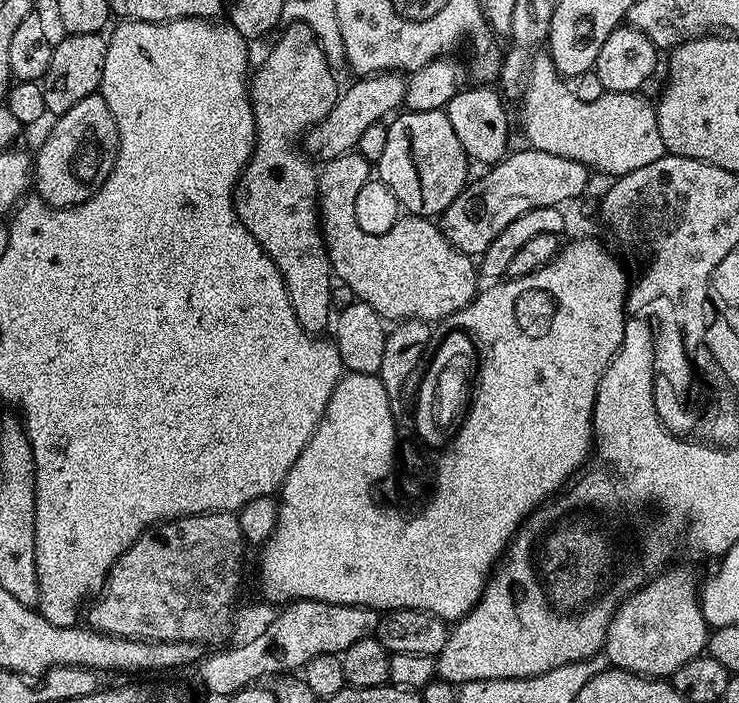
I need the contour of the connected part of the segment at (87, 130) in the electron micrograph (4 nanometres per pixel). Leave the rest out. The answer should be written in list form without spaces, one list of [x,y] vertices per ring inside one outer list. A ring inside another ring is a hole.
[[[97,94],[82,98],[55,121],[48,137],[34,152],[34,192],[51,208],[73,208],[86,202],[106,182],[120,149],[118,126],[110,106]]]

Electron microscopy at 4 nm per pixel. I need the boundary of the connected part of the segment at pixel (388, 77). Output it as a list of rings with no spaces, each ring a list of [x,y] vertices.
[[[381,72],[357,79],[355,82],[357,84],[352,84],[349,88],[345,87],[341,91],[330,114],[326,114],[326,118],[322,118],[322,122],[312,125],[304,133],[302,148],[313,161],[335,162],[338,157],[347,156],[355,149],[358,138],[362,138],[362,134],[368,127],[391,117],[403,105],[406,83],[403,75],[394,72]]]

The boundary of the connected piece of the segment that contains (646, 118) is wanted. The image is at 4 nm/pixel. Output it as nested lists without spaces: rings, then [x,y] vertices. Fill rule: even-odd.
[[[537,53],[520,99],[525,141],[544,153],[582,162],[589,169],[610,174],[612,178],[632,173],[667,155],[655,107],[642,97],[634,92],[605,92],[595,102],[579,101],[570,93],[551,56]]]

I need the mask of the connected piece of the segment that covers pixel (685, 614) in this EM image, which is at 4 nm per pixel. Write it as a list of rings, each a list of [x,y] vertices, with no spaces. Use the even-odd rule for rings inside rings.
[[[672,568],[669,572],[662,573],[657,580],[649,579],[621,603],[606,630],[602,652],[608,657],[611,667],[621,668],[624,672],[634,672],[638,676],[668,678],[674,670],[678,670],[678,666],[686,666],[690,658],[705,651],[709,635],[710,625],[704,620],[700,609],[698,584],[692,581],[692,576],[686,569]]]

